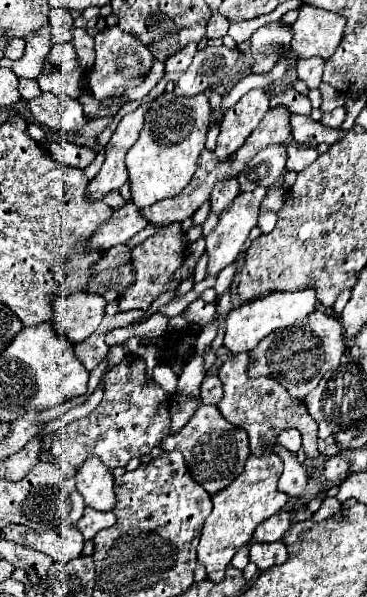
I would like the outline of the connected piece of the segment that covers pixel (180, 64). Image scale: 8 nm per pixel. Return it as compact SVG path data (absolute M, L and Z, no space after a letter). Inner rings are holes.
M197 43L185 45L181 51L177 51L175 55L171 55L171 57L165 61L165 71L167 71L167 73L185 71L185 69L191 65L191 59L193 59L195 51L197 51Z

